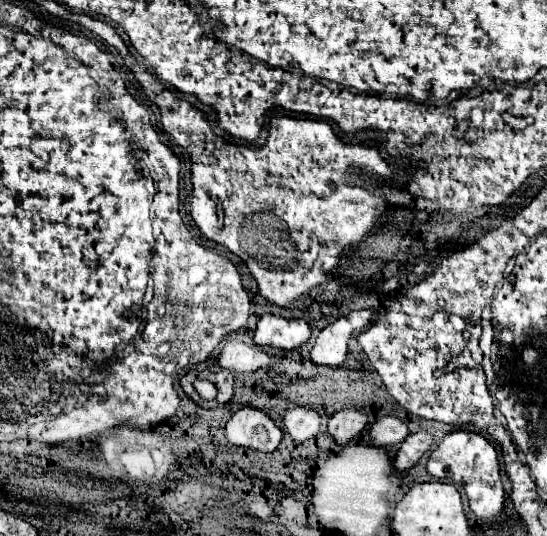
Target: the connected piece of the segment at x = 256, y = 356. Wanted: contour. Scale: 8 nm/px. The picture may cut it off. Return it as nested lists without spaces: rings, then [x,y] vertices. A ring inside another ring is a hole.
[[[231,338],[219,354],[219,366],[231,372],[253,372],[259,368],[267,368],[269,362],[271,356],[267,352],[239,338]]]

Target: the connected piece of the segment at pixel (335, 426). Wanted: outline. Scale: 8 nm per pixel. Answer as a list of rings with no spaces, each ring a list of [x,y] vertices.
[[[339,410],[329,418],[329,434],[337,444],[347,444],[357,438],[367,426],[367,414],[361,410]]]

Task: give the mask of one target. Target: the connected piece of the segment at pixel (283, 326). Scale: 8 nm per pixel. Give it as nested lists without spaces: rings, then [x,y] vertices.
[[[273,314],[261,316],[253,340],[259,346],[273,346],[281,350],[295,350],[311,338],[311,326],[305,320],[281,318]]]

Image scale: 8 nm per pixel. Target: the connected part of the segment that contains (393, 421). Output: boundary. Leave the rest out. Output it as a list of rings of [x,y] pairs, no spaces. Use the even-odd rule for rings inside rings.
[[[385,416],[379,418],[377,422],[373,422],[373,426],[369,428],[369,442],[373,446],[381,446],[381,448],[393,448],[403,444],[403,440],[407,438],[407,424],[401,422],[399,418],[393,416]]]

